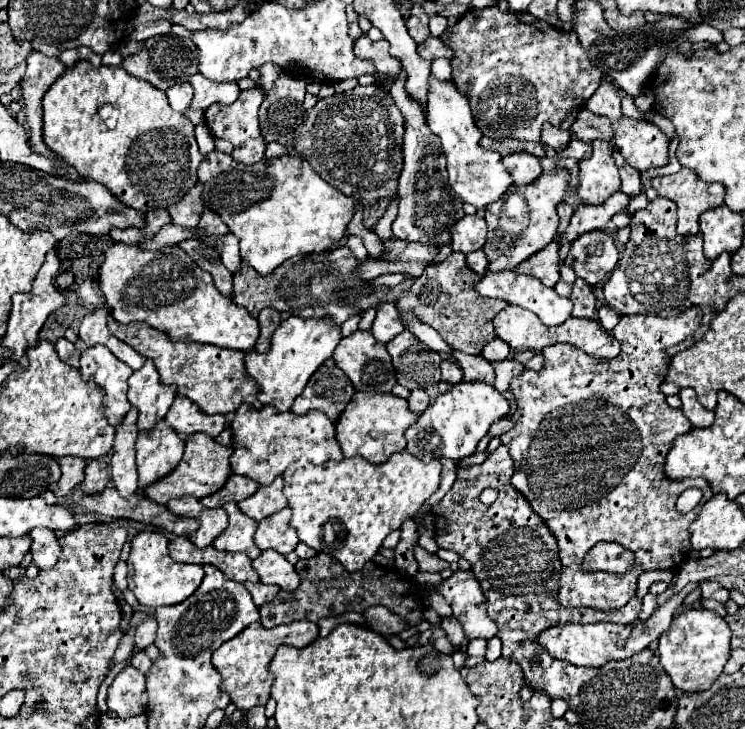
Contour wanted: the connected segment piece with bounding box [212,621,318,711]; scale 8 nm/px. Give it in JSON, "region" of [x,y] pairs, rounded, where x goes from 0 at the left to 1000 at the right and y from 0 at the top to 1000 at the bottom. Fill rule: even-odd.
{"region":[[[395,852],[389,857],[376,857],[368,863],[354,863],[349,855],[341,855],[330,860],[322,871],[301,882],[287,898],[285,909],[287,918],[298,929],[298,945],[311,956],[311,964],[322,975],[333,975],[341,967],[357,967],[362,959],[368,926],[362,923],[362,907],[376,885],[395,885],[395,888],[411,888],[427,874],[427,857],[419,852]]]}

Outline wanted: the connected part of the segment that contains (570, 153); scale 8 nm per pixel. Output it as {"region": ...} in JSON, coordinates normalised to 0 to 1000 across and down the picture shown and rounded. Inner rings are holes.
{"region":[[[768,188],[762,204],[752,207],[752,213],[754,215],[768,215],[768,218],[776,218],[776,221],[787,218],[787,215],[792,215],[792,199],[784,196],[784,193],[779,193],[779,191],[773,191],[773,188]]]}

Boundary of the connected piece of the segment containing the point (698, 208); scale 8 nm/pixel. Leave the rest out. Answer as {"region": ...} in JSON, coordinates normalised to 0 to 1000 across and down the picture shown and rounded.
{"region":[[[915,229],[907,240],[878,243],[875,257],[886,270],[902,273],[910,281],[913,322],[934,322],[940,317],[937,298],[972,278],[972,257],[966,251],[948,251],[921,229]]]}

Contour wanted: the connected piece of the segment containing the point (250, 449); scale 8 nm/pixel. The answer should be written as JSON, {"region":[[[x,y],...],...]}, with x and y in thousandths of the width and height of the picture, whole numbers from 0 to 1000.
{"region":[[[325,556],[314,567],[314,578],[309,586],[314,591],[314,624],[309,627],[311,649],[336,654],[346,665],[362,665],[368,654],[379,652],[387,638],[400,630],[413,630],[421,638],[432,638],[443,630],[462,630],[451,605],[448,580],[427,564],[416,564],[413,569],[397,569],[392,564],[370,567],[362,556],[352,558],[352,564]]]}

